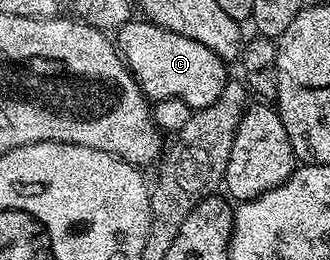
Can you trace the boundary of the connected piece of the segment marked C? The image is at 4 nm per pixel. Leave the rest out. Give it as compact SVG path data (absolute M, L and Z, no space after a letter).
M132 18L119 28L117 47L139 89L151 102L177 98L192 110L203 108L217 99L229 79L228 65L209 46L201 46L201 42L185 38L185 34L173 34L173 30L165 30L149 20Z

